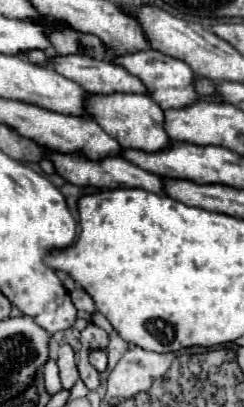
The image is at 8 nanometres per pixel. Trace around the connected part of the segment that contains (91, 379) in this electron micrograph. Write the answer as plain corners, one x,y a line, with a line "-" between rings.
82,348
76,352
78,356
78,372
80,372
80,378
82,382
86,384
86,388
90,390
96,390
100,386
100,374
96,372
96,368
88,362
88,352

